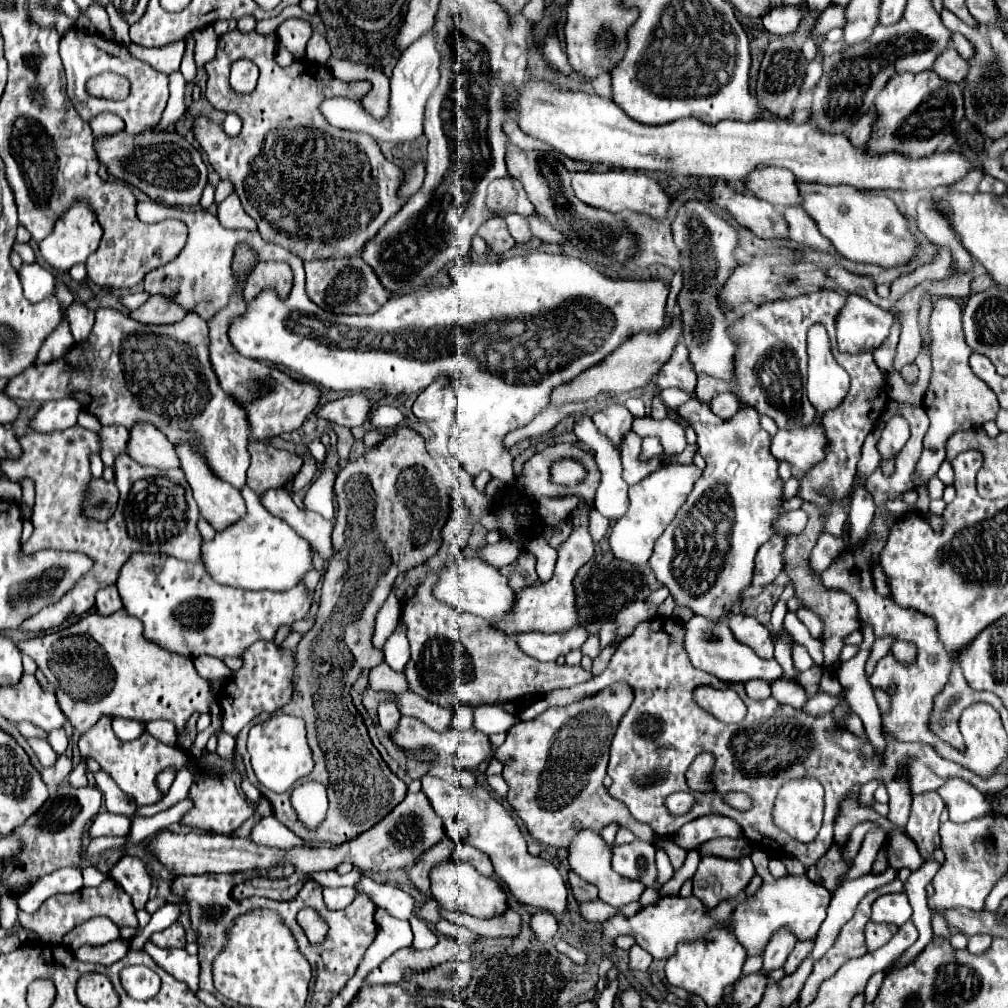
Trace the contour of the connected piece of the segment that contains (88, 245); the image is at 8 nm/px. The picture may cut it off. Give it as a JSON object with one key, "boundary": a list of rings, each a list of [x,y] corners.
{"boundary":[[[73,202],[73,206],[55,222],[53,232],[39,242],[39,250],[41,256],[55,268],[61,272],[67,272],[73,264],[77,262],[85,262],[89,254],[93,254],[99,246],[101,240],[101,226],[97,222],[97,216],[93,214],[93,210],[89,210],[87,202]]]}

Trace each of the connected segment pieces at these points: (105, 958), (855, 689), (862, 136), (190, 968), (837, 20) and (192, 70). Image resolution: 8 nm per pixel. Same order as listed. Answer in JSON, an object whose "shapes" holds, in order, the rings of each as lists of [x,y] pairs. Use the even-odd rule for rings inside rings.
{"shapes":[[[[113,940],[113,942],[107,942],[103,946],[81,946],[77,948],[73,954],[77,960],[81,962],[91,962],[91,964],[115,964],[119,962],[129,950],[129,942],[125,940]],[[127,944],[127,946],[125,946]]],[[[861,624],[859,630],[863,632],[863,638],[865,638],[861,644],[861,650],[855,658],[851,658],[839,666],[837,680],[845,688],[845,694],[847,694],[845,698],[851,706],[851,710],[863,720],[869,742],[873,742],[873,746],[877,746],[877,750],[885,750],[887,740],[881,732],[881,714],[877,710],[877,702],[875,702],[873,690],[869,686],[869,676],[865,672],[865,662],[869,658],[871,646],[875,642],[875,634],[873,634],[871,624]]],[[[869,110],[869,114],[863,114],[855,124],[853,124],[853,130],[849,134],[849,140],[857,146],[861,146],[863,142],[869,140],[869,134],[873,132],[873,122],[877,120],[877,112],[875,110]]],[[[148,940],[144,946],[144,951],[149,954],[155,963],[175,976],[177,980],[187,982],[187,986],[197,992],[197,976],[199,976],[199,962],[197,956],[189,954],[185,948],[163,949],[155,946]]],[[[831,4],[831,6],[827,6],[827,8],[821,12],[821,16],[819,16],[819,20],[817,20],[811,36],[813,36],[813,34],[827,34],[831,28],[843,26],[843,22],[847,22],[847,18],[845,18],[845,6]]],[[[189,36],[187,40],[187,52],[183,56],[183,62],[181,62],[181,72],[187,80],[187,84],[195,84],[195,76],[197,76],[197,66],[195,66],[195,60],[193,60],[193,38]]]]}

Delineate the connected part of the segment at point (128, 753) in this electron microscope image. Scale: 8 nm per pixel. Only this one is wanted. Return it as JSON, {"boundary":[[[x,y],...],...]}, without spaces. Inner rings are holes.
{"boundary":[[[99,718],[97,726],[93,726],[87,734],[83,734],[79,738],[79,750],[83,756],[93,756],[101,768],[117,782],[117,786],[135,800],[137,806],[145,806],[145,804],[155,804],[161,800],[161,794],[155,786],[155,776],[165,768],[165,766],[175,766],[181,768],[181,764],[185,764],[189,760],[187,752],[183,748],[177,746],[167,746],[161,744],[159,740],[155,740],[153,736],[149,736],[147,732],[141,734],[141,738],[133,740],[133,742],[121,742],[119,738],[115,738],[113,730],[111,730],[111,718]]]}

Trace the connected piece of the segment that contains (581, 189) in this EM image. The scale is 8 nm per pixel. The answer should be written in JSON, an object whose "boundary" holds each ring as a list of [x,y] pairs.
{"boundary":[[[577,172],[573,176],[573,190],[577,194],[577,198],[581,202],[585,202],[587,206],[599,208],[599,210],[609,210],[611,214],[621,214],[621,212],[641,212],[647,214],[655,220],[665,220],[669,206],[671,206],[671,198],[663,192],[663,188],[659,186],[659,182],[655,182],[653,178],[649,178],[643,172]]]}

